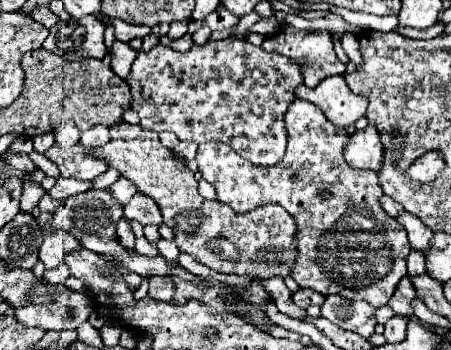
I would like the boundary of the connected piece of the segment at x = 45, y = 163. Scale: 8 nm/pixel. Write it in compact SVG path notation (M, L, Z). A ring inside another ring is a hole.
M32 151L29 156L31 160L35 162L36 166L46 174L46 176L53 177L55 179L60 176L57 166L55 166L55 164L48 160L43 154Z

